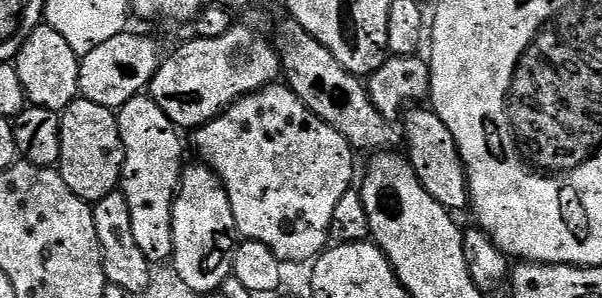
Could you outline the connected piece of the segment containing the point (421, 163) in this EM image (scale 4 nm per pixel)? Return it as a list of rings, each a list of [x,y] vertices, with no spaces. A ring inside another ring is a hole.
[[[409,108],[404,111],[405,118],[405,146],[409,149],[407,161],[412,166],[415,176],[435,196],[435,200],[444,210],[458,212],[465,210],[467,206],[467,179],[465,167],[457,152],[457,146],[441,123],[437,114],[432,109],[417,110],[421,108]]]

